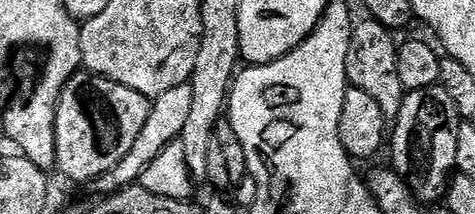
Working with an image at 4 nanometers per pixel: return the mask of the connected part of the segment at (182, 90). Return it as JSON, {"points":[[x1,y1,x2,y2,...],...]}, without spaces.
{"points":[[188,84,162,92,162,96,158,96,149,105,146,124,142,124,142,132,138,132,138,140,134,140,134,148,130,148,130,152,126,152,126,156,122,156,122,160,118,160,118,164,114,164,114,168,110,168,110,172,96,178,94,189,97,190,97,195,116,194,119,190,125,190,127,186,137,185,142,172,146,172,146,168,150,168,154,157,158,156,166,145,180,141,182,128,186,128,186,119,190,117,192,101,194,101,194,92,191,85]]}

